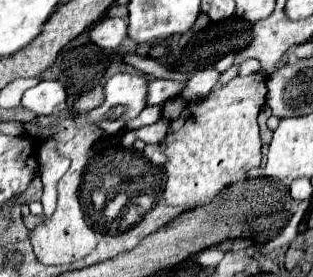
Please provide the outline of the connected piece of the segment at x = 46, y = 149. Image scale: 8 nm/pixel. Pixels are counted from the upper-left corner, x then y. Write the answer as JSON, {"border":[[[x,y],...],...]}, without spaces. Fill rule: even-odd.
{"border":[[[50,139],[42,143],[36,159],[40,163],[40,177],[42,177],[42,183],[44,183],[44,195],[42,195],[44,215],[48,217],[52,213],[52,209],[56,207],[56,183],[68,171],[68,159],[60,157],[54,151],[54,145],[52,145]]]}

